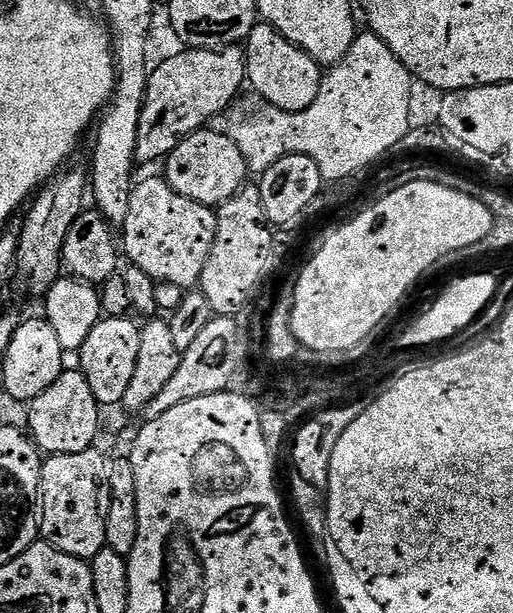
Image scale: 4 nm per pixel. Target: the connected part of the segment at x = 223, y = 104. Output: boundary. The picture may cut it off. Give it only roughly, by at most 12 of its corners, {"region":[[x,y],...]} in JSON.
{"region":[[242,46],[179,49],[147,77],[136,164],[166,160],[247,83]]}

